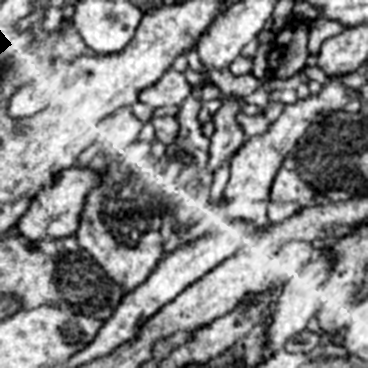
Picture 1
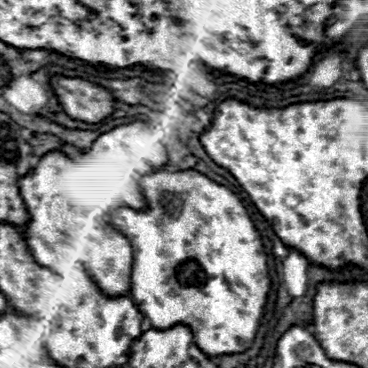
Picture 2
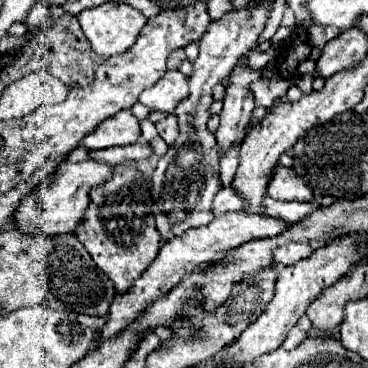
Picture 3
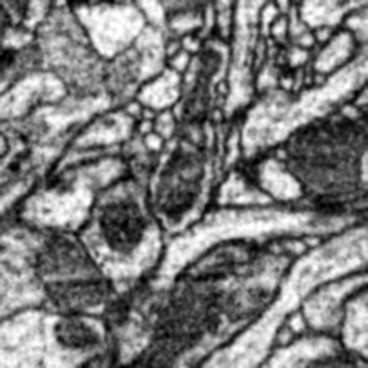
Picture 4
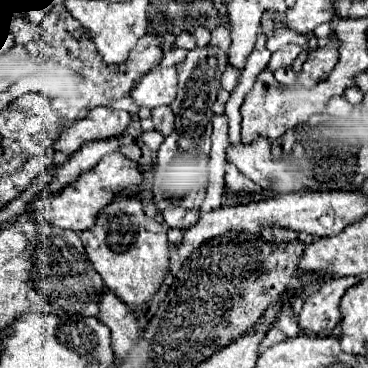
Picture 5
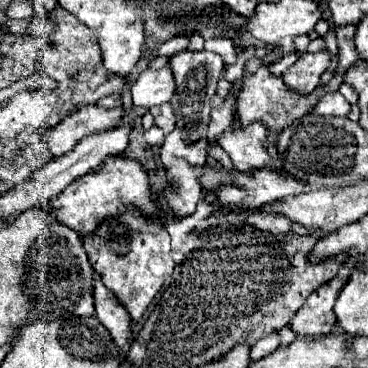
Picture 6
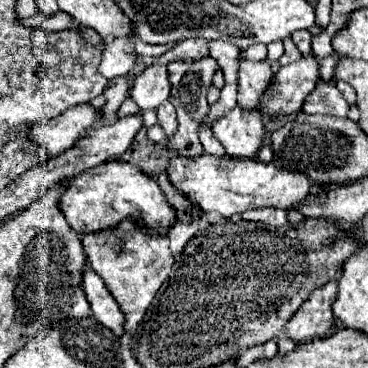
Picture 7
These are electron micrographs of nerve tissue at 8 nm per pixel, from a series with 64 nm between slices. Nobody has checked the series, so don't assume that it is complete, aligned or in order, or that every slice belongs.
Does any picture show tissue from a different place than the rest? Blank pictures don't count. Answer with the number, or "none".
2

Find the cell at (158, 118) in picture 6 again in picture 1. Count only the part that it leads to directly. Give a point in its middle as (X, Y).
(167, 128)

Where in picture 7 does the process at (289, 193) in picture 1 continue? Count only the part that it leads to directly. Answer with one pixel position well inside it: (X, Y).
(241, 135)

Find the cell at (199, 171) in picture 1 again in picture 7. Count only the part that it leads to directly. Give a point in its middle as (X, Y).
(191, 79)

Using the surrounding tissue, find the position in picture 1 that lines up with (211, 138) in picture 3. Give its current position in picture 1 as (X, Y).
(207, 134)

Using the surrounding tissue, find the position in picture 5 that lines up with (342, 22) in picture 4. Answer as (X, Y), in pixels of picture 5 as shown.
(342, 22)

